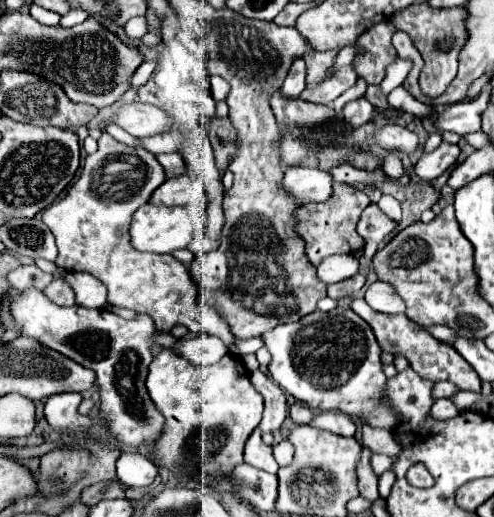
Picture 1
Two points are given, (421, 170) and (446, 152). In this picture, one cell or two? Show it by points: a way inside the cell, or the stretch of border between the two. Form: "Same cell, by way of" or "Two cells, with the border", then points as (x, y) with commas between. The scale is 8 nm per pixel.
Same cell, by way of (435, 156)

